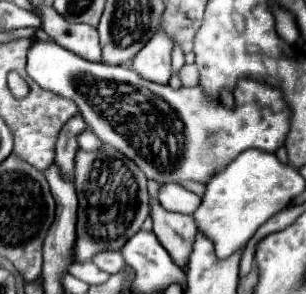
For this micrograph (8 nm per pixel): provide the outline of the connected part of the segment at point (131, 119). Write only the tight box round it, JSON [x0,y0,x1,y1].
[28,41,288,183]

